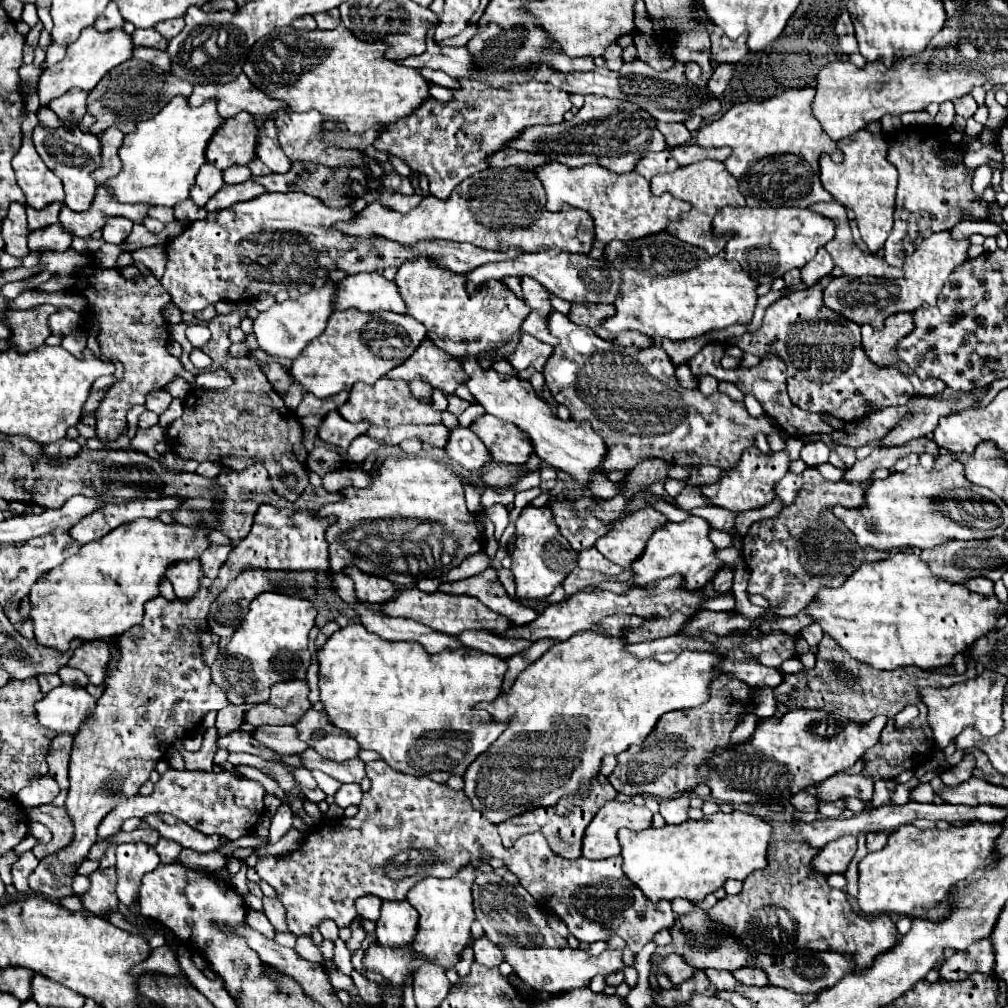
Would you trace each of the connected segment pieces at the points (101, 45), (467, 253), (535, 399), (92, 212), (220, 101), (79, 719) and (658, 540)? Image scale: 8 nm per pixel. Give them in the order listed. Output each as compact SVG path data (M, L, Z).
M94 28L82 30L80 38L66 48L66 58L42 72L40 82L38 82L40 104L48 106L50 100L66 94L70 88L80 88L84 92L90 92L108 70L112 70L114 66L132 58L132 48L134 48L132 38L128 34L124 34L124 30L120 30L120 28L110 30L106 34L100 34Z
M438 242L436 246L440 246L438 256L442 256L444 260L444 268L456 274L466 274L470 270L474 270L476 266L488 264L488 262L496 262L496 260L508 260L508 258L516 258L520 254L518 248L510 248L506 252L490 252L472 244L450 244L450 242Z
M470 354L456 358L456 360L460 362L462 370L468 374L468 380L464 382L464 386L470 390L474 400L480 406L484 406L488 414L504 422L512 422L522 432L526 432L526 436L530 438L530 444L534 446L534 452L546 464L568 472L572 478L576 478L582 484L588 482L592 472L600 472L600 462L606 452L606 446L604 446L604 440L592 430L590 424L578 424L574 420L570 422L558 420L552 406L534 392L528 380L520 380L518 376L512 376L512 374L500 374L494 370L486 370Z
M98 186L92 206L86 212L74 212L68 206L60 210L60 224L74 236L88 238L94 230L100 230L106 219L112 216L126 216L128 220L142 222L146 218L148 206L118 204L106 186Z
M246 74L236 76L228 84L208 84L208 86L194 86L192 96L188 98L188 104L202 106L204 102L214 100L218 106L218 114L222 118L230 118L242 110L254 114L254 116L268 116L276 110L286 108L284 102L278 102L270 96L266 96L262 90L258 90Z
M60 684L44 694L42 700L36 702L36 712L40 724L54 732L70 732L76 734L78 726L86 720L96 700L82 686Z
M690 516L684 522L666 522L646 542L644 554L636 558L630 564L632 570L632 584L634 586L648 586L650 582L656 582L660 578L668 578L674 574L682 574L682 580L690 588L704 586L706 580L720 568L724 566L716 556L714 556L714 544L708 538L710 524L704 518Z

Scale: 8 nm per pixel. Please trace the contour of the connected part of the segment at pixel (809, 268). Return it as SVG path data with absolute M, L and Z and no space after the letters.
M822 248L822 250L818 250L818 254L802 268L802 282L804 282L806 286L814 286L822 276L830 274L832 268L834 268L834 262L832 262L830 254Z

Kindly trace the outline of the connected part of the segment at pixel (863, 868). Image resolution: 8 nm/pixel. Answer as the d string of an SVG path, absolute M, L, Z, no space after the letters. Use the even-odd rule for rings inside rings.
M976 822L970 826L952 826L948 830L922 830L914 824L900 826L888 836L880 852L868 854L858 862L858 896L862 916L880 914L906 914L928 920L946 916L948 906L942 906L952 884L984 868L994 858L994 840L1000 836L1002 826Z

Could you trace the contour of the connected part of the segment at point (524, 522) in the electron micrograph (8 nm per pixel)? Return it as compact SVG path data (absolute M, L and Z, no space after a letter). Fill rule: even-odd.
M526 506L516 520L516 532L508 542L508 556L512 558L512 574L516 580L518 600L548 598L556 586L578 566L578 552L560 534L552 510L548 506Z

